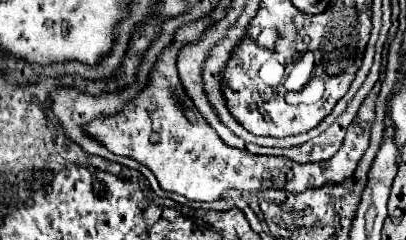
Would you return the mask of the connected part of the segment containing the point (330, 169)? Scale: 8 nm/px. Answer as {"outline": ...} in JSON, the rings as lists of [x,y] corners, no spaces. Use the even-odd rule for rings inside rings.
{"outline":[[[203,16],[195,22],[179,26],[171,44],[157,58],[149,74],[149,84],[137,94],[137,98],[127,102],[119,112],[111,116],[101,116],[85,124],[85,134],[101,142],[113,154],[127,156],[145,164],[155,174],[163,190],[177,192],[187,200],[195,202],[219,200],[223,190],[229,188],[239,188],[239,190],[285,188],[289,192],[303,192],[305,188],[317,188],[323,186],[325,182],[347,180],[357,168],[357,162],[361,160],[361,156],[353,160],[353,152],[349,152],[349,132],[353,132],[353,124],[349,124],[345,142],[333,158],[300,164],[281,156],[255,156],[245,150],[231,148],[205,122],[205,118],[199,114],[199,110],[183,92],[175,68],[175,56],[181,46],[195,42],[197,36],[201,36],[205,28],[215,20],[217,18]]]}

